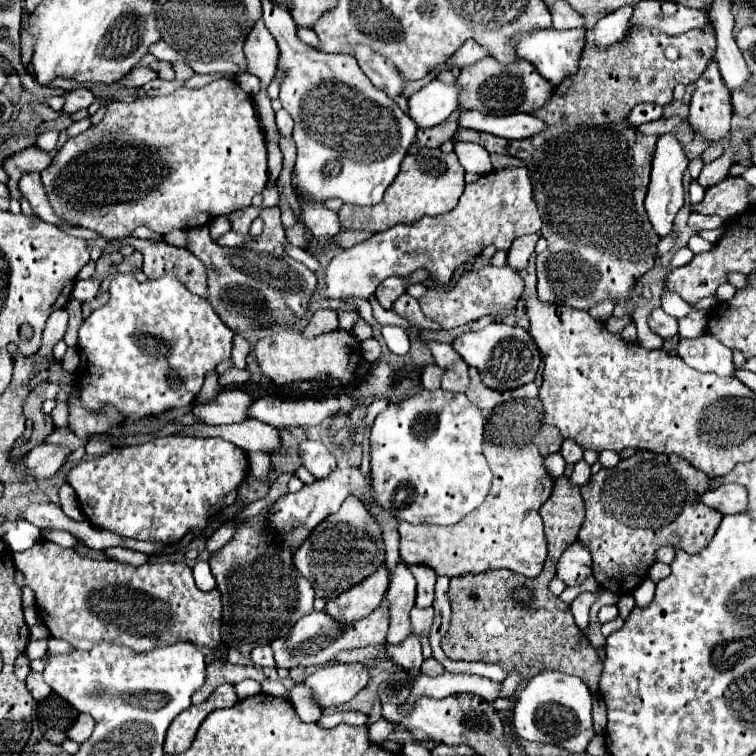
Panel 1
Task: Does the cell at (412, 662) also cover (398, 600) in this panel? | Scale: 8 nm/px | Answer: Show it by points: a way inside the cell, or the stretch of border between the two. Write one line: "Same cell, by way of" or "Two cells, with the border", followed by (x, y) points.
Two cells, with the border (386, 644), (398, 645), (400, 644), (400, 642), (405, 641), (405, 639), (407, 639), (407, 637), (409, 637), (409, 635), (412, 634)

